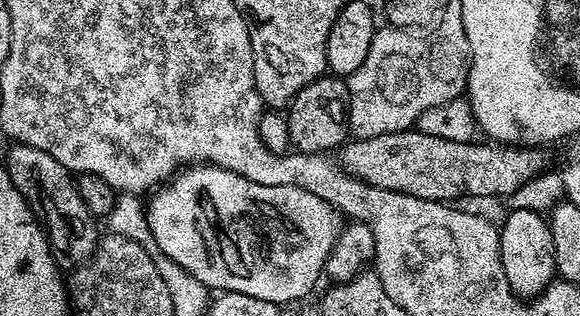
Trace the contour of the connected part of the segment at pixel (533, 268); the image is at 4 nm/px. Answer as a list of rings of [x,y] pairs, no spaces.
[[[512,208],[507,214],[499,228],[501,266],[505,266],[505,278],[509,278],[509,286],[516,296],[540,296],[557,276],[551,225],[544,213],[531,209]]]

